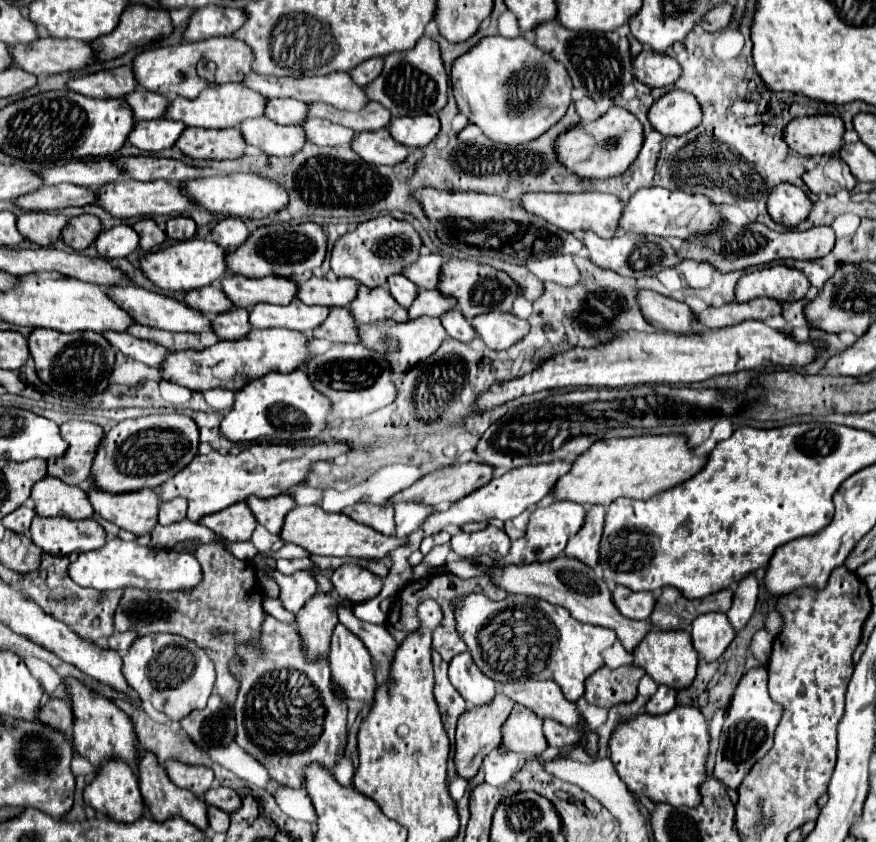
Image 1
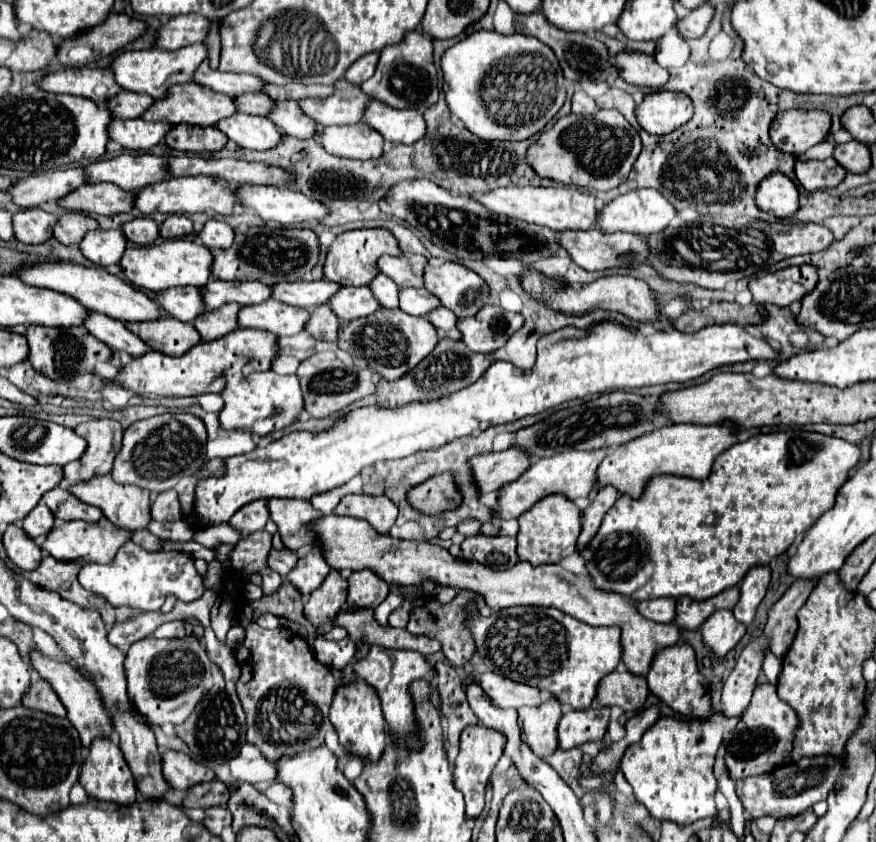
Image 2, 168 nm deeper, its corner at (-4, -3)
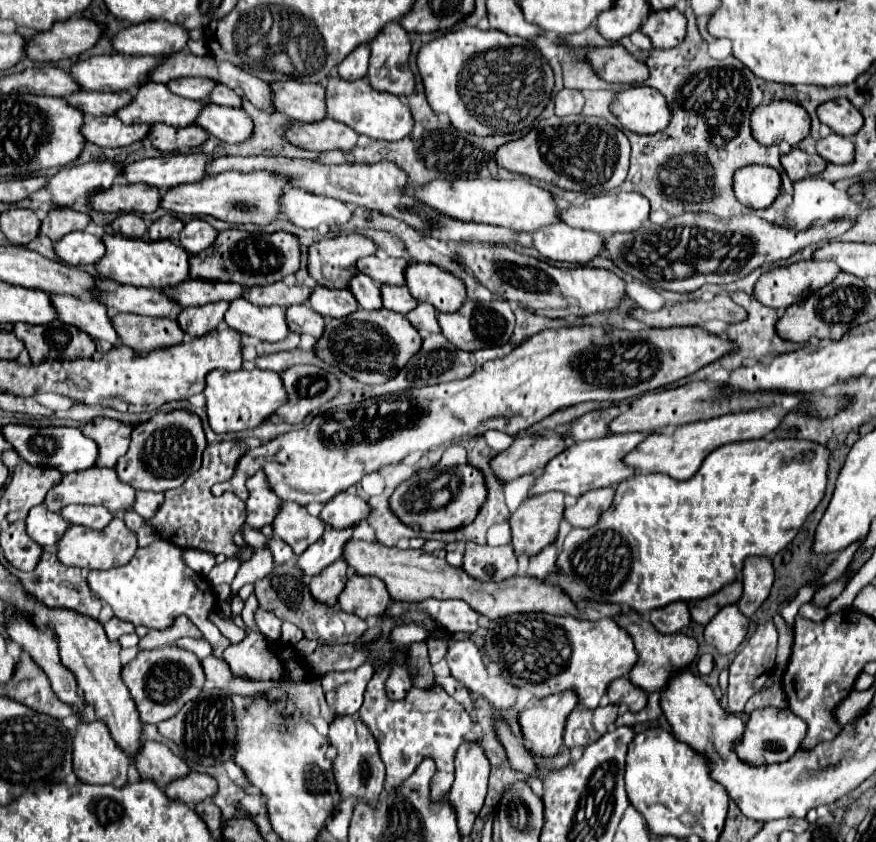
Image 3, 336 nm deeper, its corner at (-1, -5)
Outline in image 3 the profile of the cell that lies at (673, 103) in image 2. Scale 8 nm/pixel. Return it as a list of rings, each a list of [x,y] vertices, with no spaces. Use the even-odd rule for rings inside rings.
[[[634,85],[618,91],[612,99],[610,111],[624,129],[638,135],[652,135],[666,129],[672,117],[662,93],[646,85]]]

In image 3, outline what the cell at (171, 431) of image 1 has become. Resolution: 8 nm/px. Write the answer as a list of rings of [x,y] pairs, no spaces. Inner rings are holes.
[[[170,411],[156,413],[150,421],[136,425],[132,433],[132,443],[126,455],[116,463],[116,473],[120,481],[144,491],[168,491],[180,487],[194,471],[200,469],[202,453],[206,449],[206,437],[200,417],[190,411]]]

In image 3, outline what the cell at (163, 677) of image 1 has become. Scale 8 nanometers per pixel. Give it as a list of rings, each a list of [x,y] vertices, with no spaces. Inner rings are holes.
[[[170,645],[152,651],[140,651],[136,659],[132,659],[128,665],[122,667],[122,681],[126,683],[136,703],[140,721],[154,725],[170,719],[172,715],[178,713],[178,709],[184,703],[192,701],[200,693],[204,679],[206,675],[200,665],[200,659],[186,649]]]

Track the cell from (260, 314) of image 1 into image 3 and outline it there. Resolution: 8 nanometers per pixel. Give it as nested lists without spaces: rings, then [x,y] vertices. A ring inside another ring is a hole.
[[[242,297],[230,303],[224,321],[230,329],[260,341],[282,341],[288,335],[282,307],[258,307]]]

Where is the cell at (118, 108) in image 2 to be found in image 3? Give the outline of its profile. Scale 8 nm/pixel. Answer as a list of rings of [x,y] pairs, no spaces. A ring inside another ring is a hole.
[[[128,91],[124,93],[72,93],[66,97],[70,105],[80,109],[84,115],[114,115],[116,109],[124,107],[124,101],[128,101],[132,95]]]

